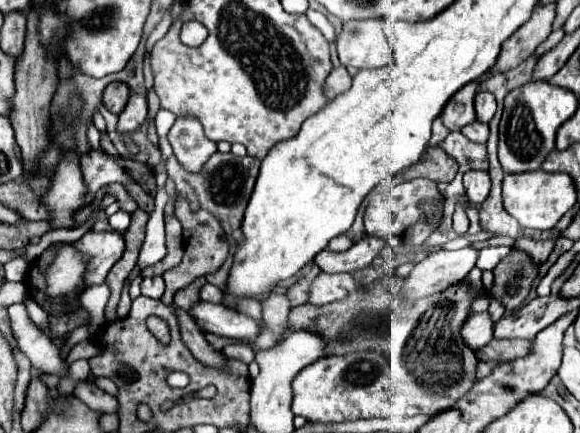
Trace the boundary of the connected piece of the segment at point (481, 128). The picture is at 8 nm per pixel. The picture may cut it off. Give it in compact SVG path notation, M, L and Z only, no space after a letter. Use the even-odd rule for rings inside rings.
M473 122L473 124L465 126L465 128L461 128L461 134L467 136L469 140L473 140L473 142L487 142L489 126L483 124L483 122Z

